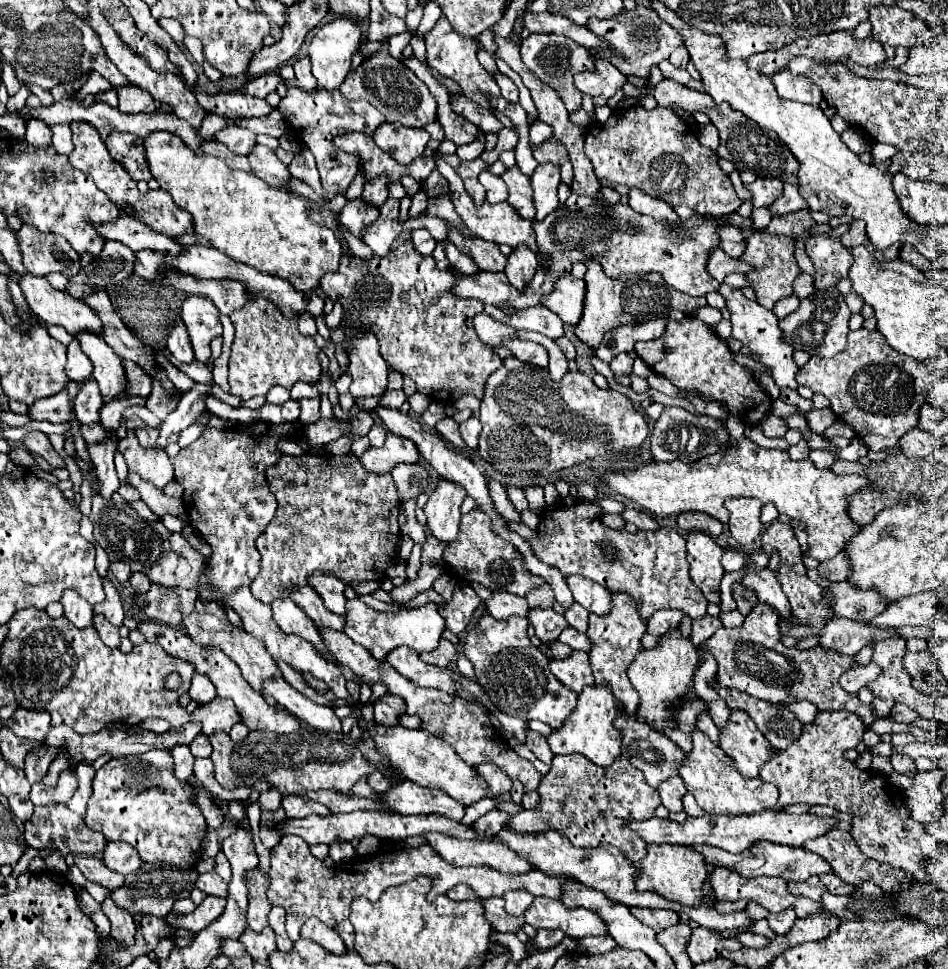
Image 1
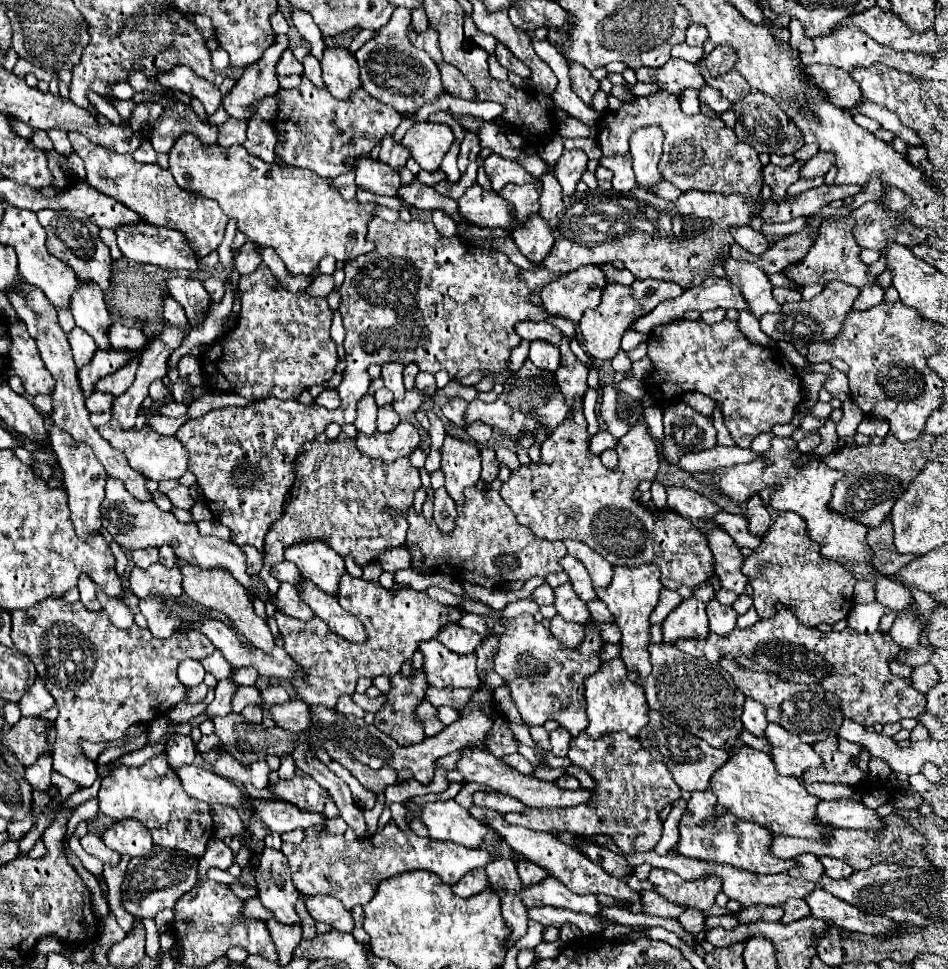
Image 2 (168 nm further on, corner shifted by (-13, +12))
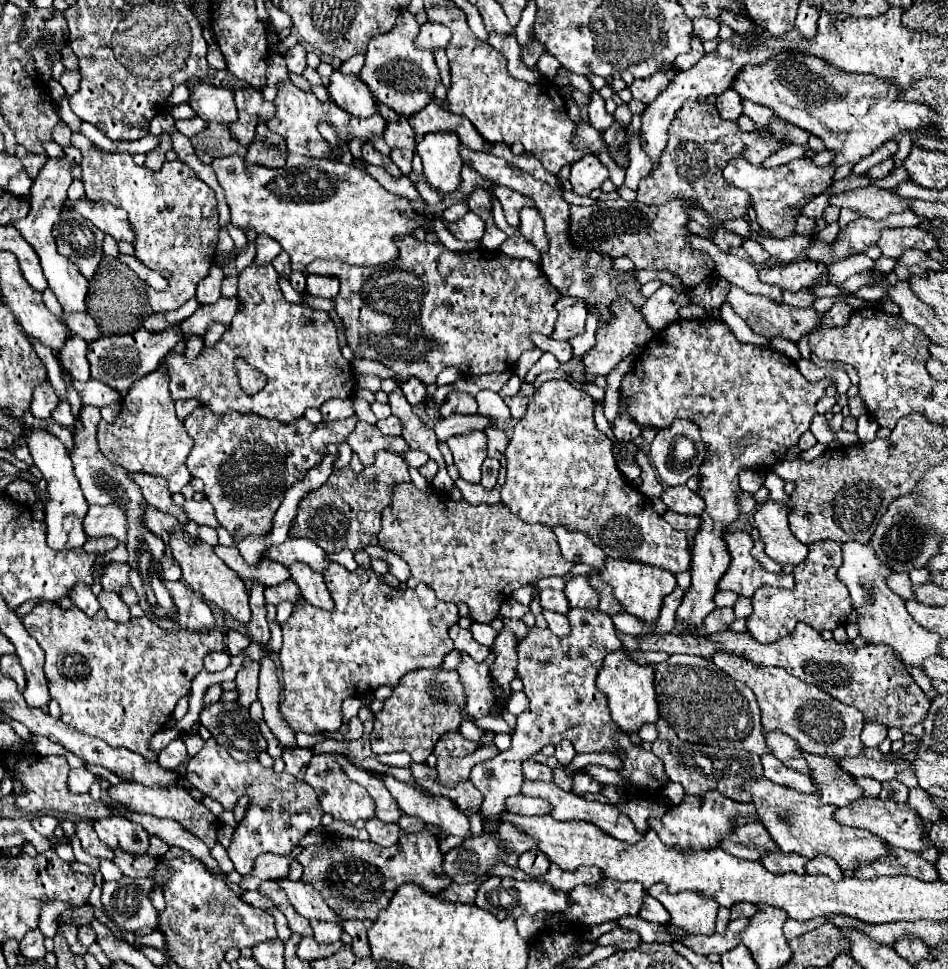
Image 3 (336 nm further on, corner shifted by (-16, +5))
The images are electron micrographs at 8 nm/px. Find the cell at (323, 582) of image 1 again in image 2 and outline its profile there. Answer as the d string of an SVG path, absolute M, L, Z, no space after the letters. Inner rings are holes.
M301 542L285 550L285 558L293 562L305 580L317 584L329 596L339 596L339 580L345 574L345 562L333 554L323 542Z

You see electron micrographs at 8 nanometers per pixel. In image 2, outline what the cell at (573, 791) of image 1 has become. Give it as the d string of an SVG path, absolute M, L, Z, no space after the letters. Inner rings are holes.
M581 732L571 740L567 758L573 766L587 770L595 780L589 802L573 808L525 808L519 814L505 814L505 820L541 832L573 832L583 838L607 836L627 854L653 850L663 830L659 812L681 798L681 790L669 770L653 760L639 740L629 738L629 734L609 734L609 738L593 742L593 738L585 738L585 732Z

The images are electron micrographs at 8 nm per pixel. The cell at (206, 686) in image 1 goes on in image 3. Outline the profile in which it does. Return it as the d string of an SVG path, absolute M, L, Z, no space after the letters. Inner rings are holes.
M214 651L214 653L208 653L208 657L204 657L204 667L208 671L222 671L230 665L230 655L226 651Z

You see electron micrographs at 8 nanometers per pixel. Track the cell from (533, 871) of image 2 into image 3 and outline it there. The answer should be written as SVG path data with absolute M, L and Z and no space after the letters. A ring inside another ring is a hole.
M530 849L518 857L518 867L530 877L540 877L550 869L550 861L544 853L540 853L540 849Z

